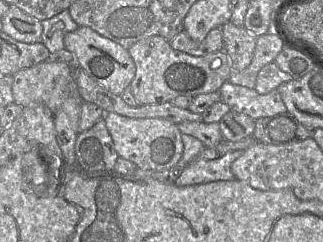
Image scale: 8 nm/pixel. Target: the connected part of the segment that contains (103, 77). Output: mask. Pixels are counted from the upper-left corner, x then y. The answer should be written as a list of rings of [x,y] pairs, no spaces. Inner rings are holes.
[[[78,26],[76,30],[66,33],[63,40],[65,49],[75,56],[75,65],[103,88],[120,95],[129,87],[135,75],[135,64],[128,49],[86,26]]]

